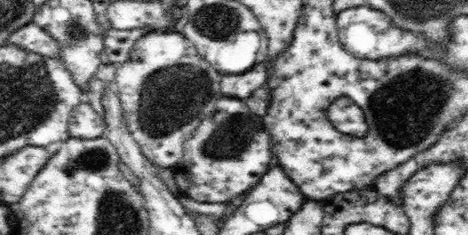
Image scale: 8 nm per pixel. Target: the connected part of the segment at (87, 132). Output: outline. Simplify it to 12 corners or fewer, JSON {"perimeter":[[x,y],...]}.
{"perimeter":[[86,100],[71,114],[70,137],[104,137],[101,115]]}

